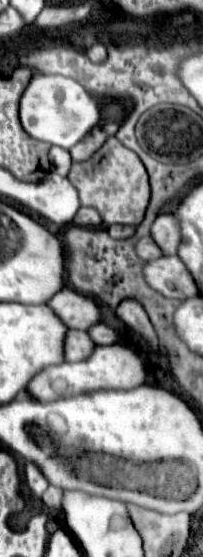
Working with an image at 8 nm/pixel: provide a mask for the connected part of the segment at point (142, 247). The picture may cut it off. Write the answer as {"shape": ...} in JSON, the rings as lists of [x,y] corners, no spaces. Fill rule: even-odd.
{"shape":[[[143,237],[137,241],[137,255],[145,261],[151,261],[151,259],[159,259],[163,257],[163,251],[159,249],[159,245],[155,245],[155,241],[151,241],[151,237]]]}

